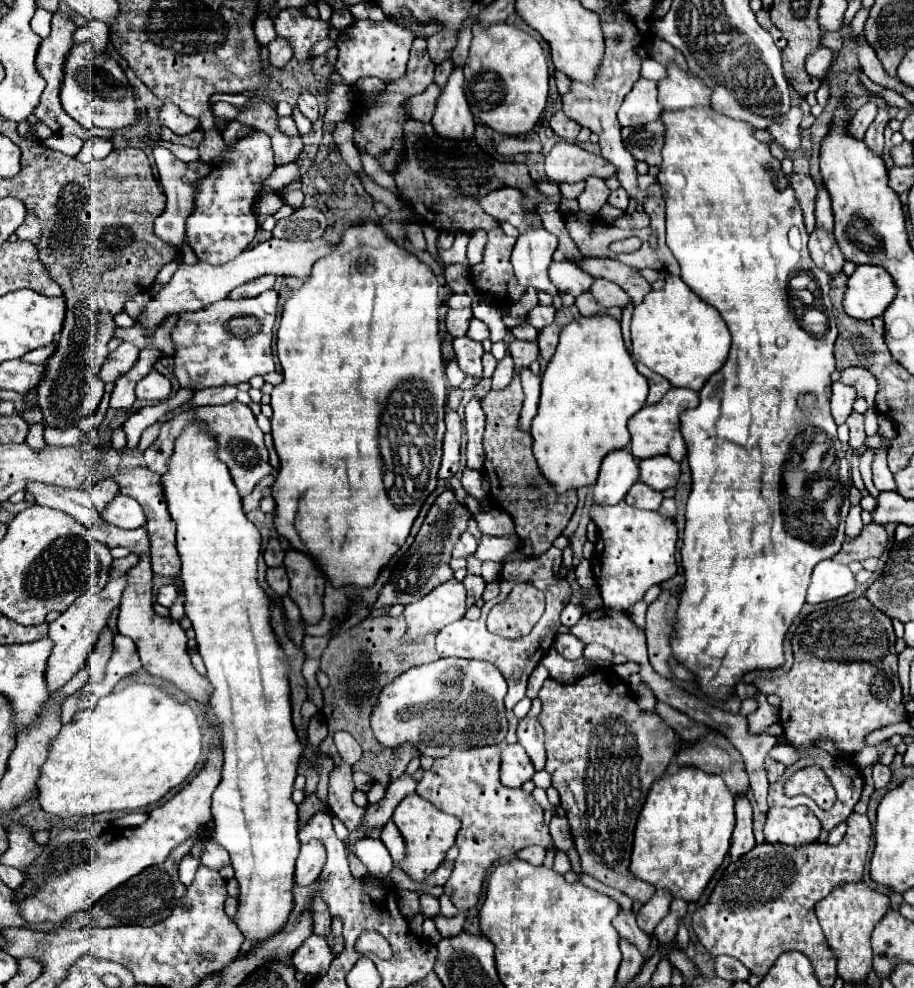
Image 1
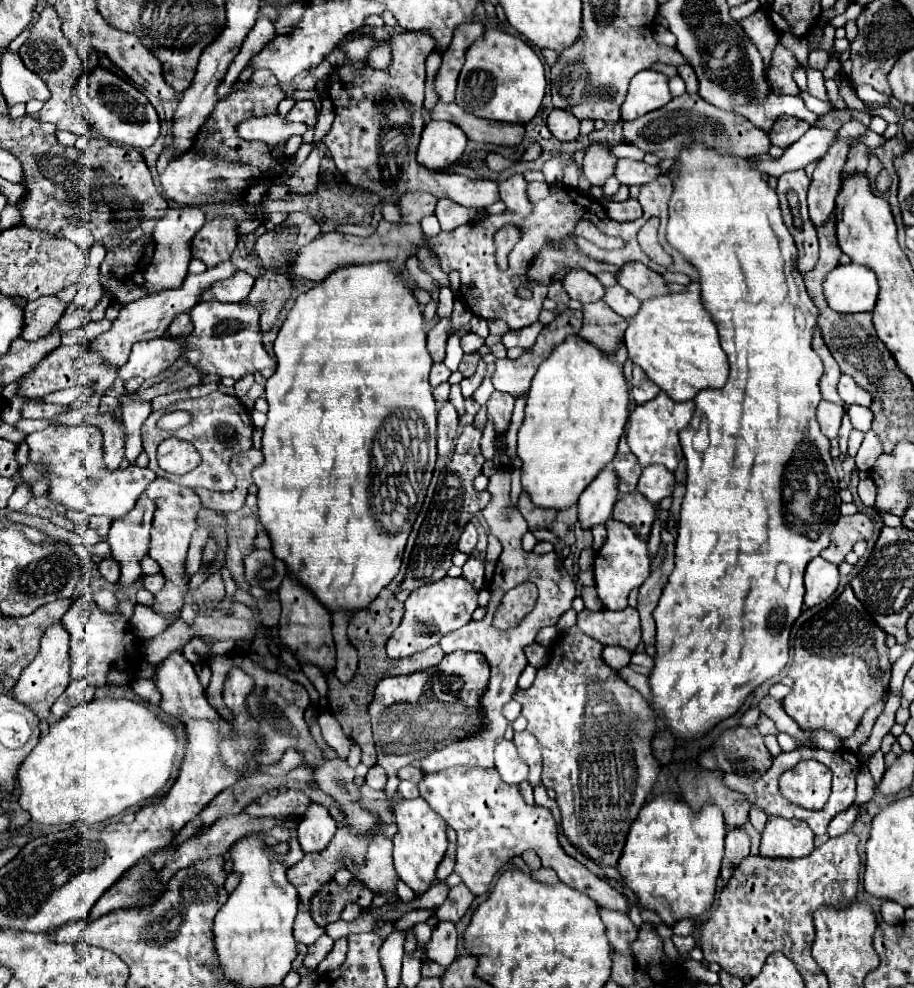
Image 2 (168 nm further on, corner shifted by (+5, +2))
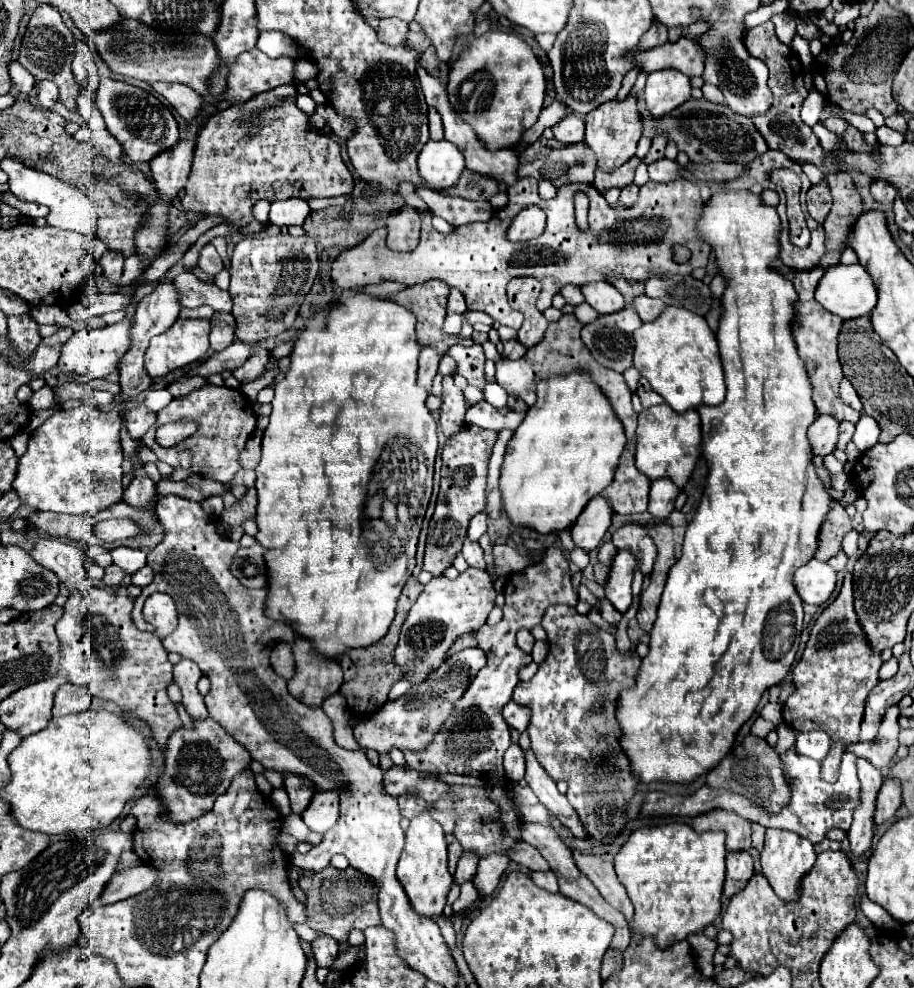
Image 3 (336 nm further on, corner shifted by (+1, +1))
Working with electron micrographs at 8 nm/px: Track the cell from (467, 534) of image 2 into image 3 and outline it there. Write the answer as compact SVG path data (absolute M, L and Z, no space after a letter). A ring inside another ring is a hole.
M484 511L478 513L476 517L472 517L472 521L470 521L470 529L468 529L468 537L470 537L470 539L478 541L480 535L486 533L486 519L488 519L488 517L486 517Z

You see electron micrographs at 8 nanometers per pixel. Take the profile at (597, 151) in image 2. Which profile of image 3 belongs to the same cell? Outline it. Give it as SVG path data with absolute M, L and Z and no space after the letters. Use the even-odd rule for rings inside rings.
M628 95L622 101L610 99L586 115L586 143L598 157L602 171L614 171L624 165L636 153L636 143L642 137L642 119L636 107L636 95Z

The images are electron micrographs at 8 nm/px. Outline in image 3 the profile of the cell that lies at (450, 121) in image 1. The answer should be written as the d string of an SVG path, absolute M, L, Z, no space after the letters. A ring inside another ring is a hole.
M428 141L418 155L418 173L432 191L452 187L464 169L464 157L450 141Z

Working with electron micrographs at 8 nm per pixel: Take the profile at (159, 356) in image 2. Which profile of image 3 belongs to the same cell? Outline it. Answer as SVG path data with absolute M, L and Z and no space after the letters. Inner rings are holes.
M178 317L172 329L152 337L144 365L152 377L162 377L178 367L190 365L208 353L208 319Z

